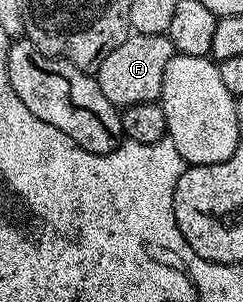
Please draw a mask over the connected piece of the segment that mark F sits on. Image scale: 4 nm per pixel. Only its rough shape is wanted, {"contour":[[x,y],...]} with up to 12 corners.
{"contour":[[130,34],[93,77],[117,108],[158,102],[166,34]]}

